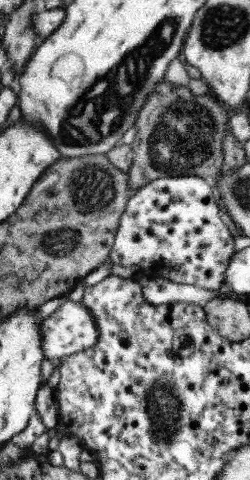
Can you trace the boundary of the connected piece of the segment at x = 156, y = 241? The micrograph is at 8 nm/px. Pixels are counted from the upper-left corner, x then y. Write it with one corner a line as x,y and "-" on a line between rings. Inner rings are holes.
196,176
161,177
142,185
127,200
107,259
84,281
85,286
99,283
110,274
110,263
116,263
138,265
145,274
218,293
232,255
233,238
221,216
213,185

